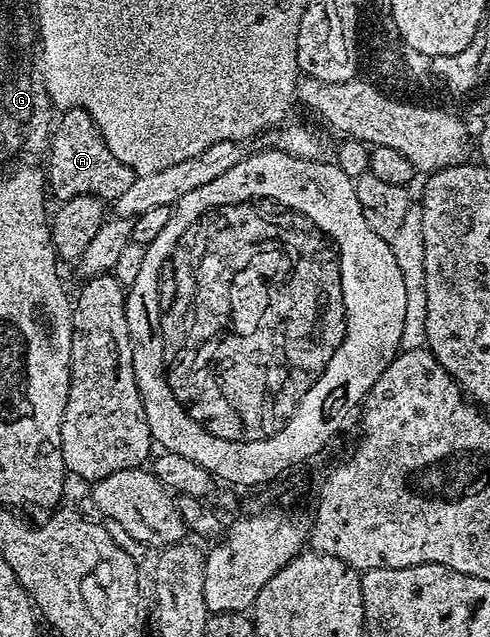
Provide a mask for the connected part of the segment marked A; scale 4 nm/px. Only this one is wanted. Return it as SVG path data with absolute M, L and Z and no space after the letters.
M73 106L71 110L64 110L61 121L61 129L54 140L53 159L45 167L44 173L48 179L48 190L58 200L75 198L76 196L92 196L103 200L113 200L120 197L127 188L134 183L135 172L128 168L128 164L120 164L116 156L108 148L106 141L102 139L102 133L92 120L87 110L81 110L79 106Z

